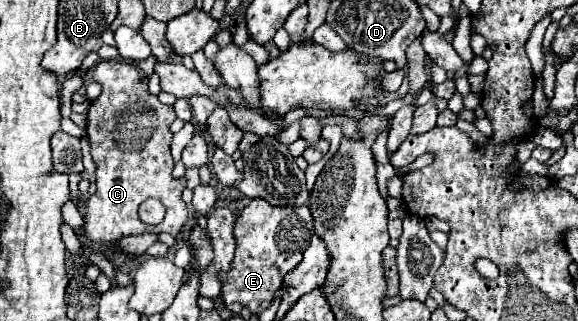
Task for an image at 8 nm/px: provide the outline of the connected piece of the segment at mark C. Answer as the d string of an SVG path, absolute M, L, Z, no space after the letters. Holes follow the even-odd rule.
M102 60L94 68L92 78L102 86L102 94L92 100L88 110L86 132L96 165L96 194L88 196L86 206L82 208L86 236L104 244L114 244L128 234L144 232L168 232L176 236L188 220L188 206L182 202L186 180L172 178L172 132L168 128L176 120L174 108L152 96L148 92L148 80L140 68L124 60ZM98 70L108 72L98 76ZM150 196L160 198L160 202L166 206L166 218L158 226L148 226L138 218L140 202L148 200Z

